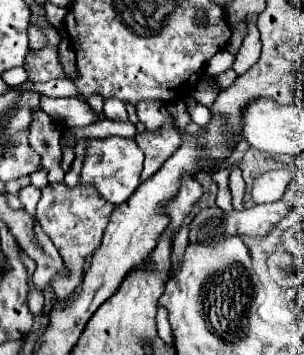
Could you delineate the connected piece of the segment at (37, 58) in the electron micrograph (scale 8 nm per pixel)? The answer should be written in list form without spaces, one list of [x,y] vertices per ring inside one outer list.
[[[43,25],[43,35],[47,37],[47,45],[41,51],[27,51],[23,69],[27,71],[29,83],[45,83],[51,79],[65,77],[63,65],[59,61],[59,43],[61,37],[57,35],[53,25]]]

